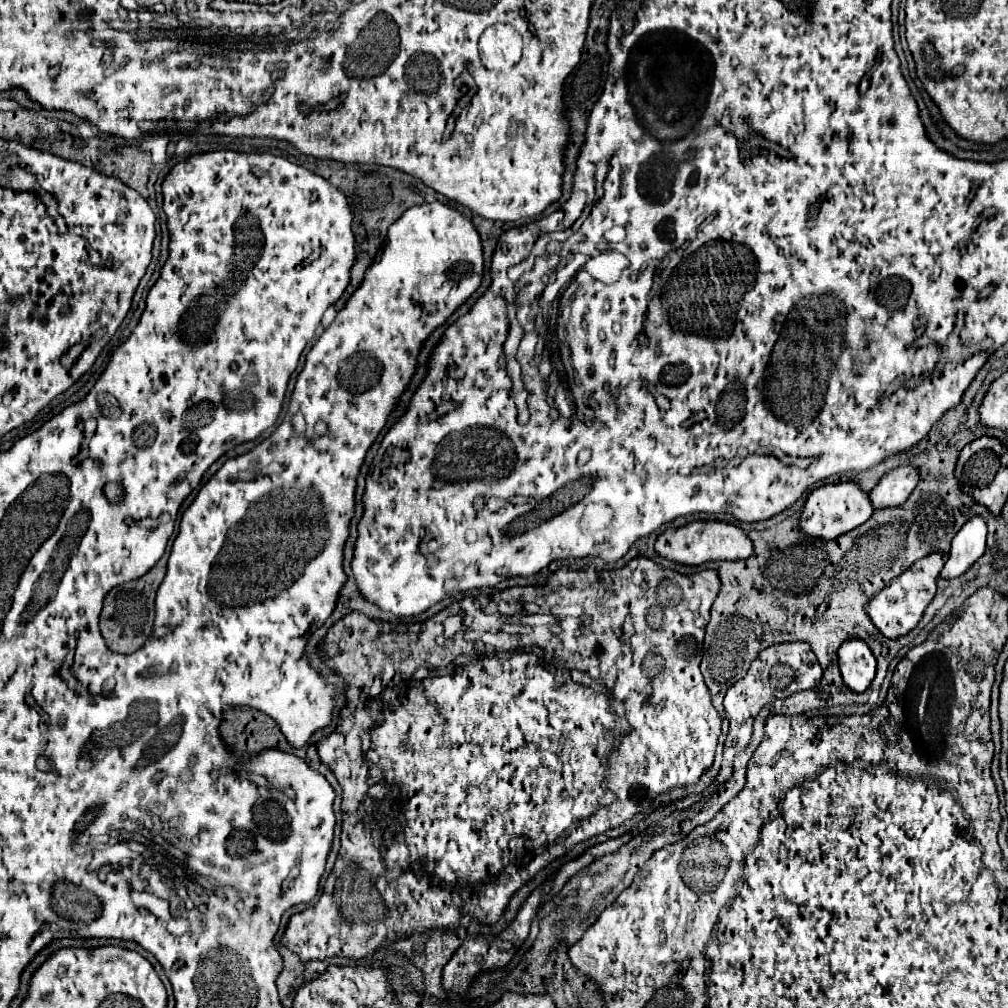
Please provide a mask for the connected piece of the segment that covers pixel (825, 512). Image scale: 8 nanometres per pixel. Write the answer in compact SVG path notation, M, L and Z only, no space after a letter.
M839 483L839 485L823 485L809 493L805 507L799 517L799 527L803 535L817 537L821 541L831 541L843 533L853 531L863 525L873 515L873 507L869 495L861 491L855 483Z

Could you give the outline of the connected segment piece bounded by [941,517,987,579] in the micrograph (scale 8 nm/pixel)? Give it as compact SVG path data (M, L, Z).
M973 517L971 521L967 521L951 541L949 559L941 569L941 577L955 579L969 571L985 553L985 537L987 525L981 517Z

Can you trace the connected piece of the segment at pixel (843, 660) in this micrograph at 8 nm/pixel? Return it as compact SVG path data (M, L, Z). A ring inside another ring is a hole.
M849 639L839 647L839 669L845 685L855 691L863 693L873 677L875 677L875 657L865 641Z

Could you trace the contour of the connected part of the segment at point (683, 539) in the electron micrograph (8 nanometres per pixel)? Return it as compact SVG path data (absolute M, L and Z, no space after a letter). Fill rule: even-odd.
M695 521L679 529L667 529L657 537L655 551L663 559L669 559L681 565L703 565L707 561L719 561L719 559L737 561L737 559L747 559L753 553L747 533L723 521Z

